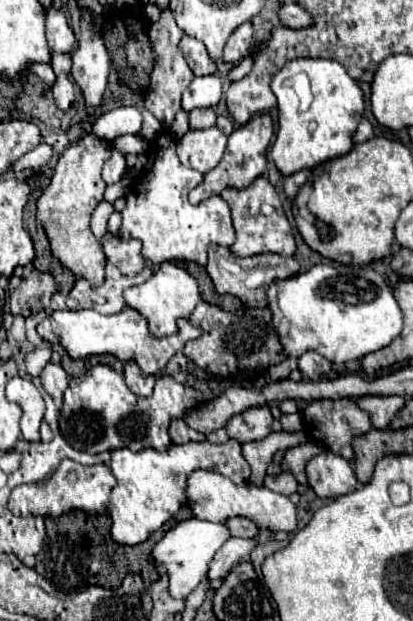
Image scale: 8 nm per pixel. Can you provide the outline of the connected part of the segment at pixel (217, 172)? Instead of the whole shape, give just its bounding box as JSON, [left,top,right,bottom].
[188,114,274,204]

